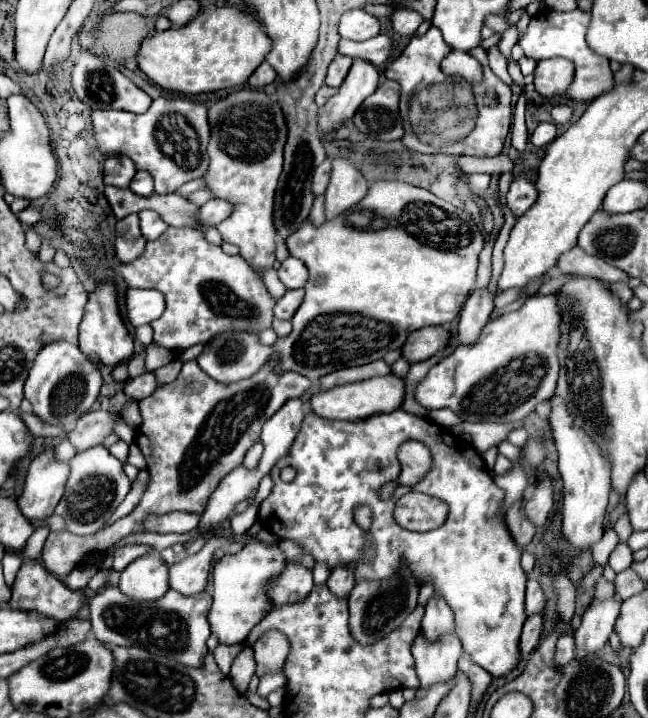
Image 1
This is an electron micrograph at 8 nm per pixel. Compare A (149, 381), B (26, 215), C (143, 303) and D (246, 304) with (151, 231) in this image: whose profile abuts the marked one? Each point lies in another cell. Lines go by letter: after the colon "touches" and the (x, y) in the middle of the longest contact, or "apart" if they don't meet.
A: apart
B: apart
C: apart
D: touches (157, 237)

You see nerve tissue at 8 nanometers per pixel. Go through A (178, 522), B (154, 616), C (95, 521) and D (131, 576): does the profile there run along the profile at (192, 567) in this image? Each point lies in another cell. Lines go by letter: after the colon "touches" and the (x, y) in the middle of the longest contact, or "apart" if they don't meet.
A: apart
B: touches (187, 595)
C: apart
D: touches (168, 577)

